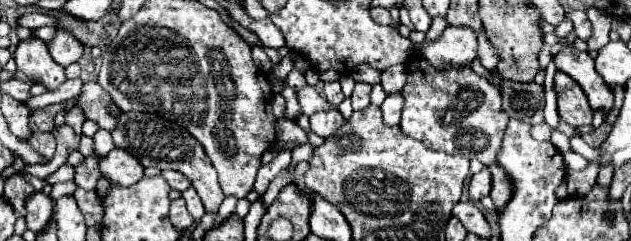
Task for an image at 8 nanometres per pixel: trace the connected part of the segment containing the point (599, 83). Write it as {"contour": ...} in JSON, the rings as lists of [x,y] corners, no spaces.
{"contour":[[[567,18],[555,26],[555,36],[559,38],[559,44],[563,48],[553,56],[553,64],[557,66],[557,70],[569,74],[585,90],[591,108],[603,108],[605,112],[609,112],[613,106],[613,94],[603,78],[595,72],[593,58],[587,52],[579,52],[573,44],[567,42],[567,36],[571,32],[573,24]]]}

